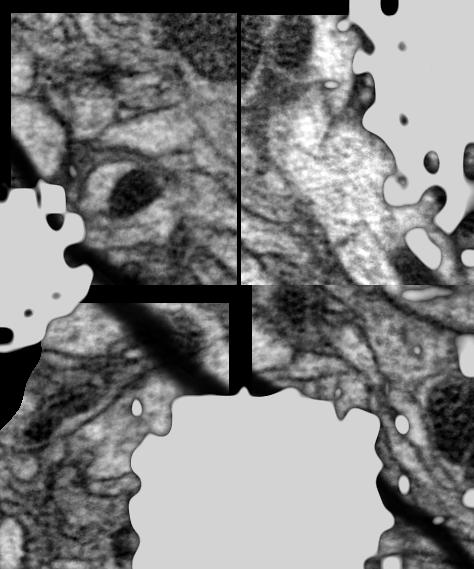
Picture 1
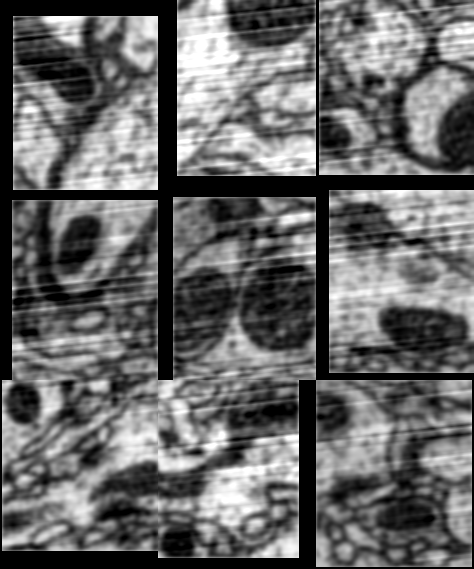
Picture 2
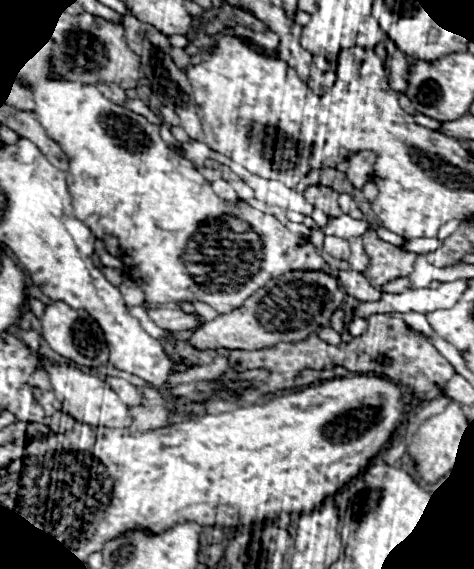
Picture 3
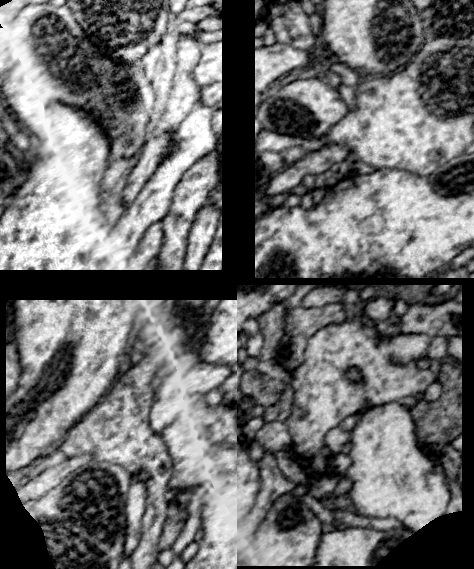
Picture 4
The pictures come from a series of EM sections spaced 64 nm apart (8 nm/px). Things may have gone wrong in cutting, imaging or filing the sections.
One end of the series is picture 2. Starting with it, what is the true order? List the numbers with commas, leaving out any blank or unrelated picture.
2, 3, 1, 4

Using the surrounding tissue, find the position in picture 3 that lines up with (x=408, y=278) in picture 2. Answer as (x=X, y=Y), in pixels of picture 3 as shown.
(x=109, y=190)

